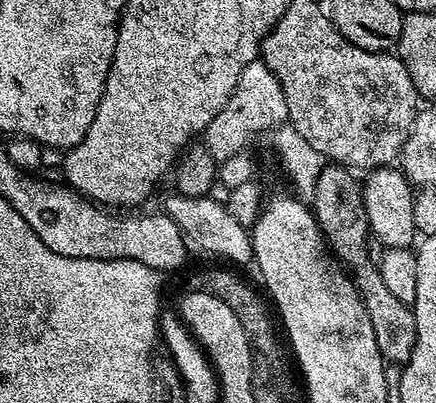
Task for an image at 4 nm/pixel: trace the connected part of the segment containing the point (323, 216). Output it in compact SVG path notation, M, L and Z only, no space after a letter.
M324 165L317 178L309 209L317 220L327 249L342 263L351 281L359 289L365 312L369 312L369 324L373 324L373 336L377 336L377 348L383 353L384 359L388 363L407 363L417 340L415 311L408 303L397 300L397 296L393 296L389 288L385 288L385 280L381 280L379 267L366 250L369 231L360 179L346 166Z

